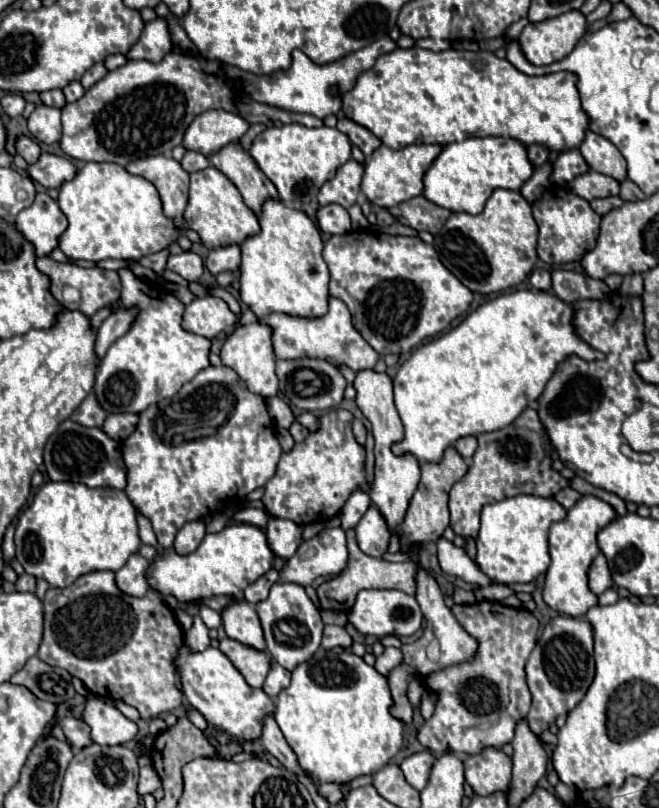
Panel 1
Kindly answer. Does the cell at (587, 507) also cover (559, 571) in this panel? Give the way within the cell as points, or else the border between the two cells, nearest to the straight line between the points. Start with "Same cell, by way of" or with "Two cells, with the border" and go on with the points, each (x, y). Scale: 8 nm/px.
Same cell, by way of (561, 549)

